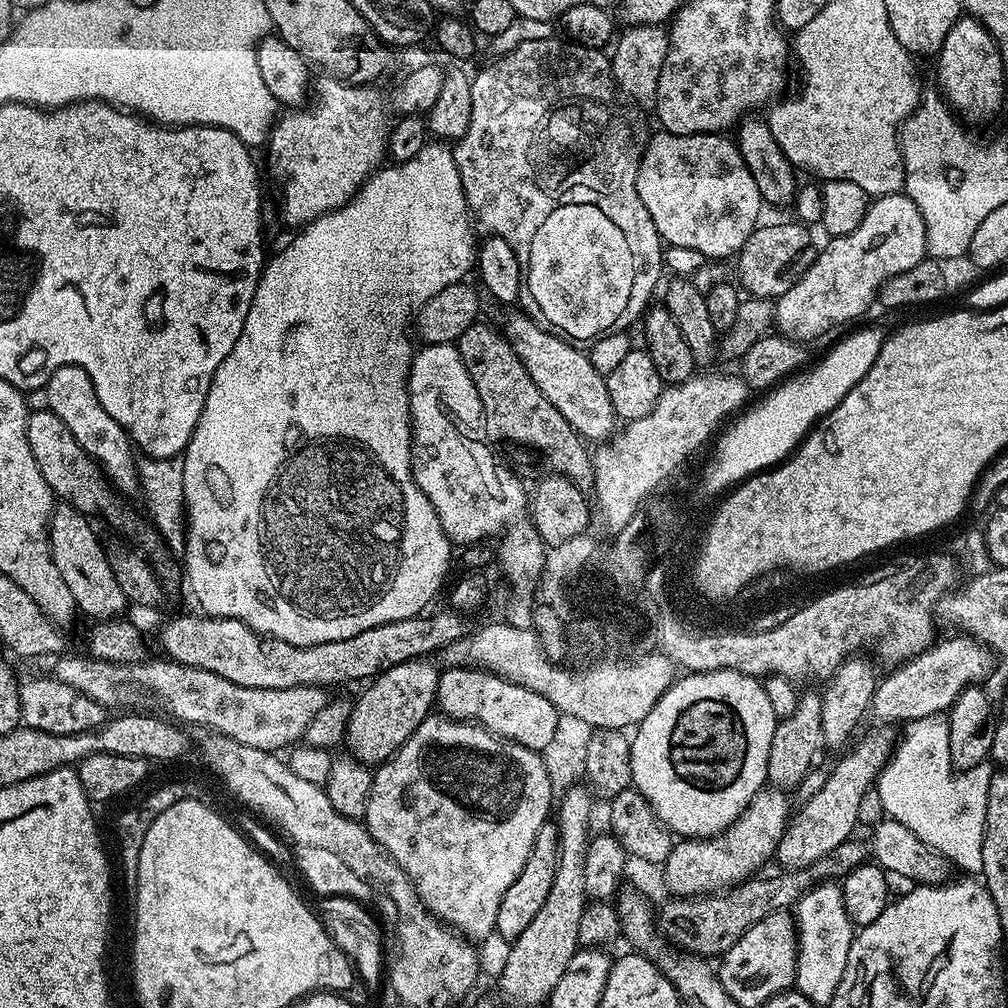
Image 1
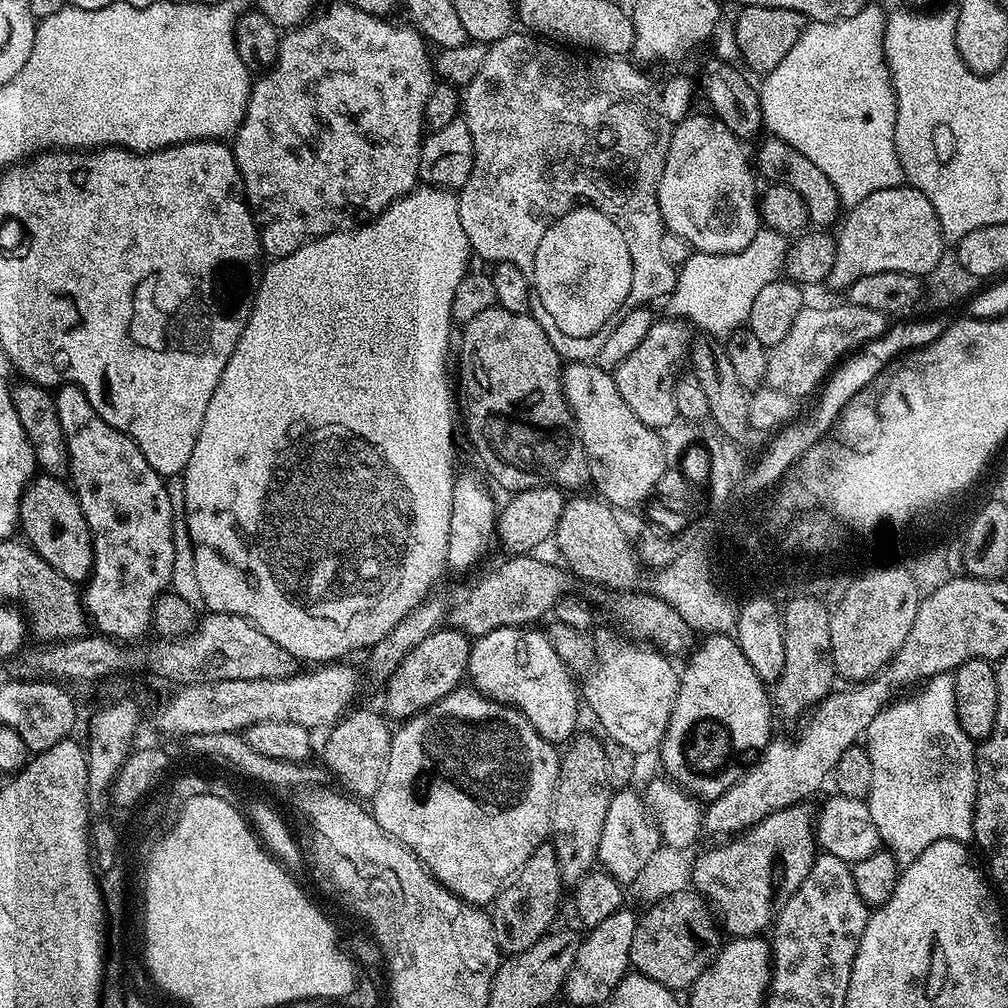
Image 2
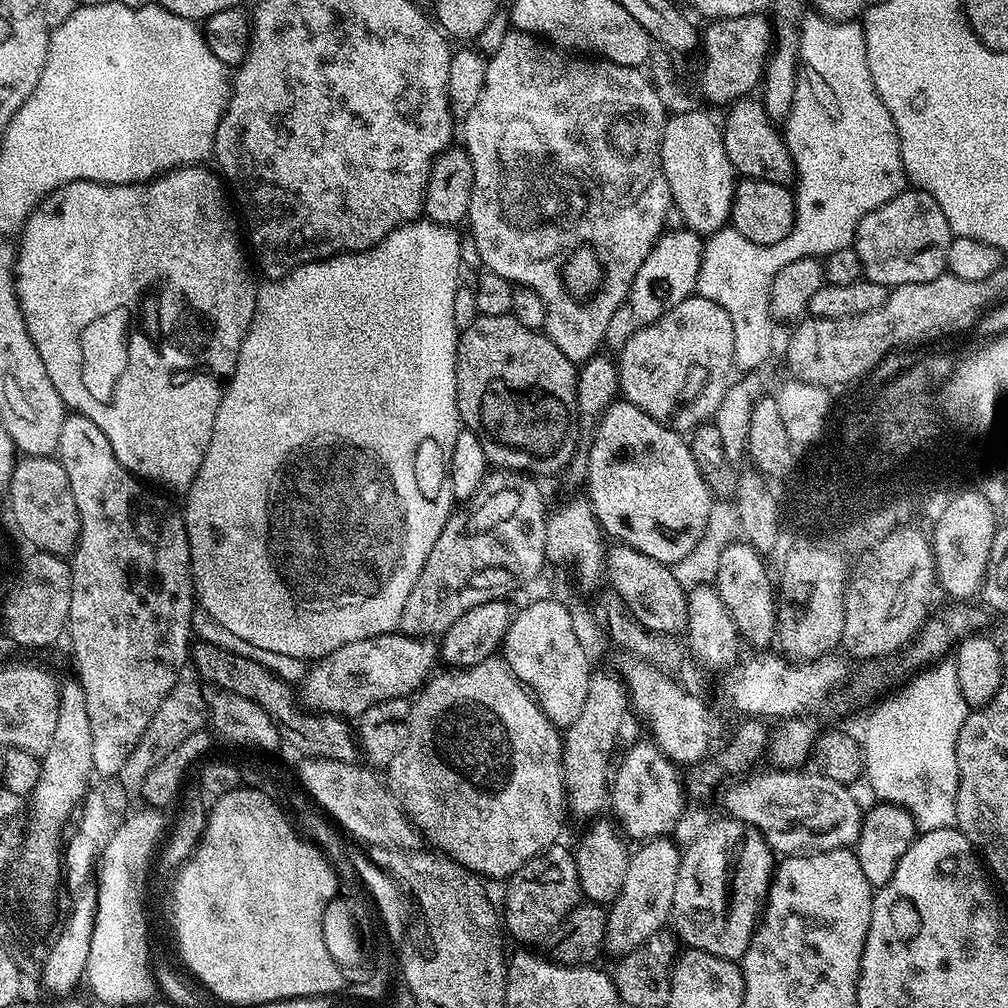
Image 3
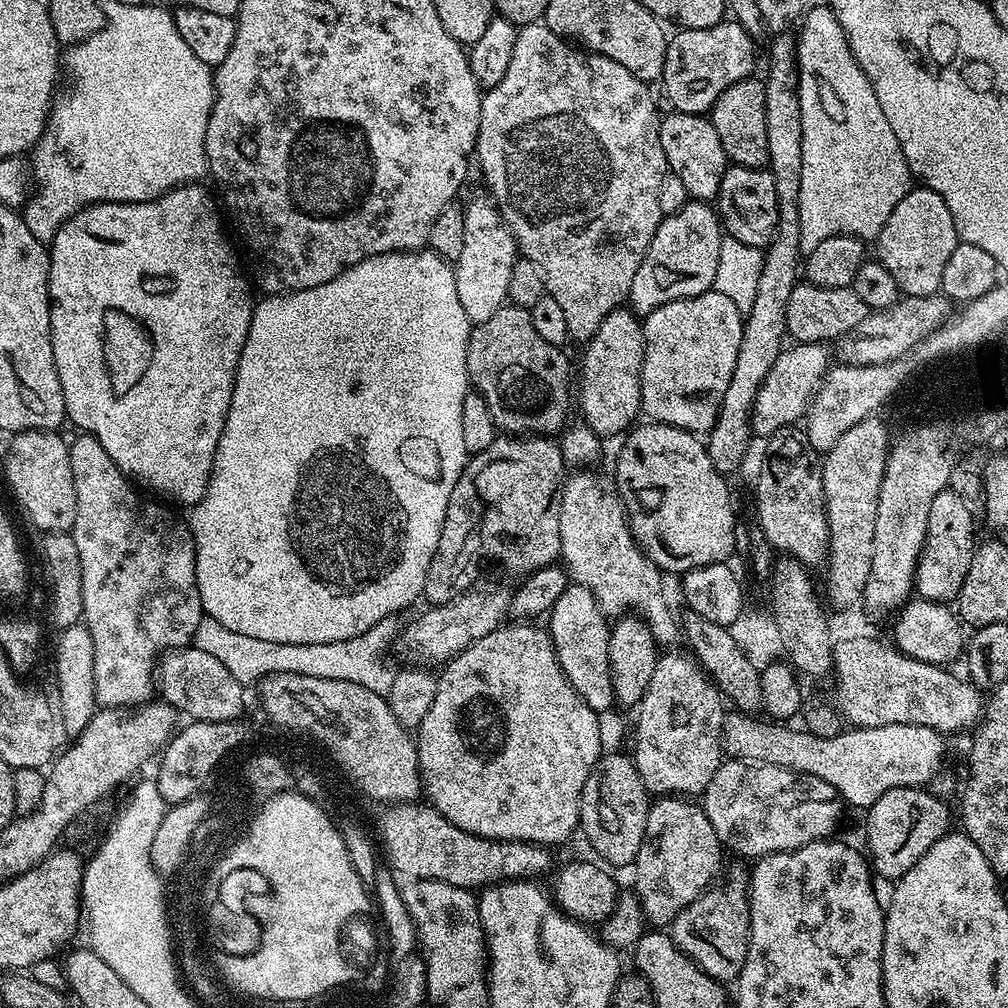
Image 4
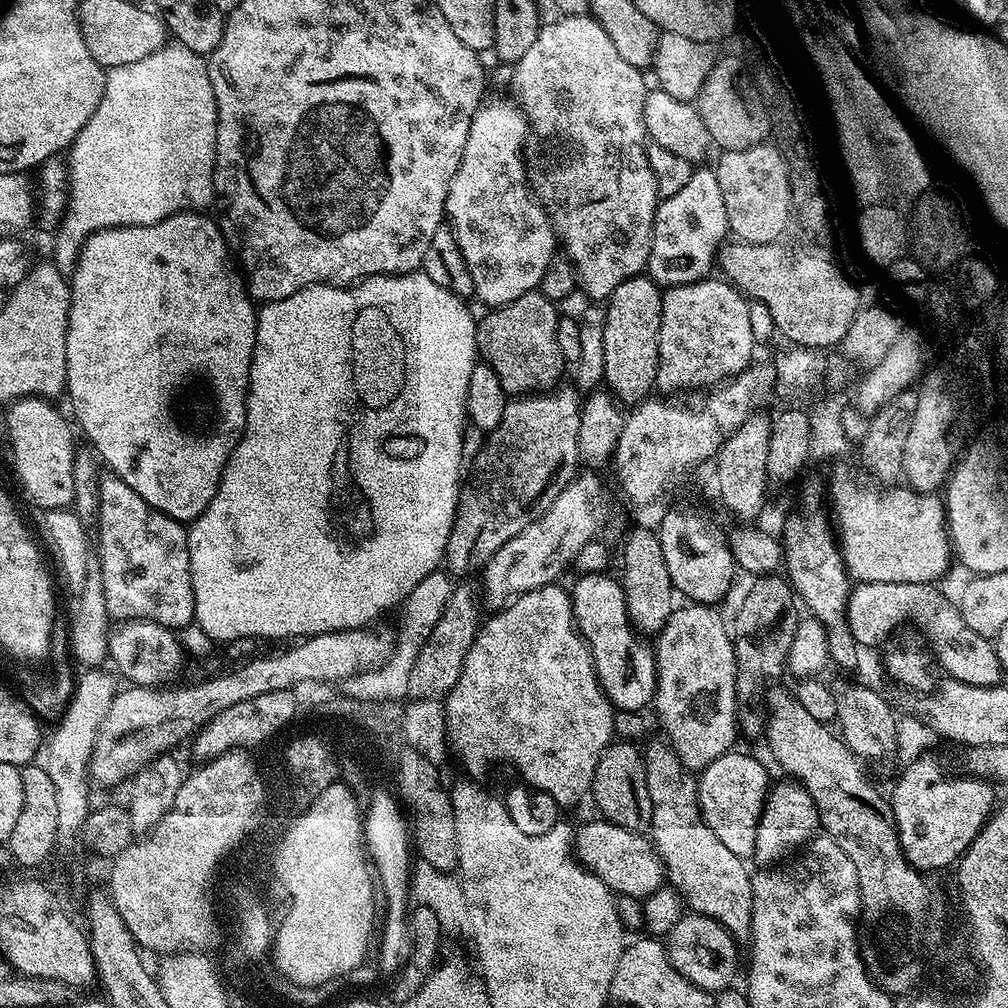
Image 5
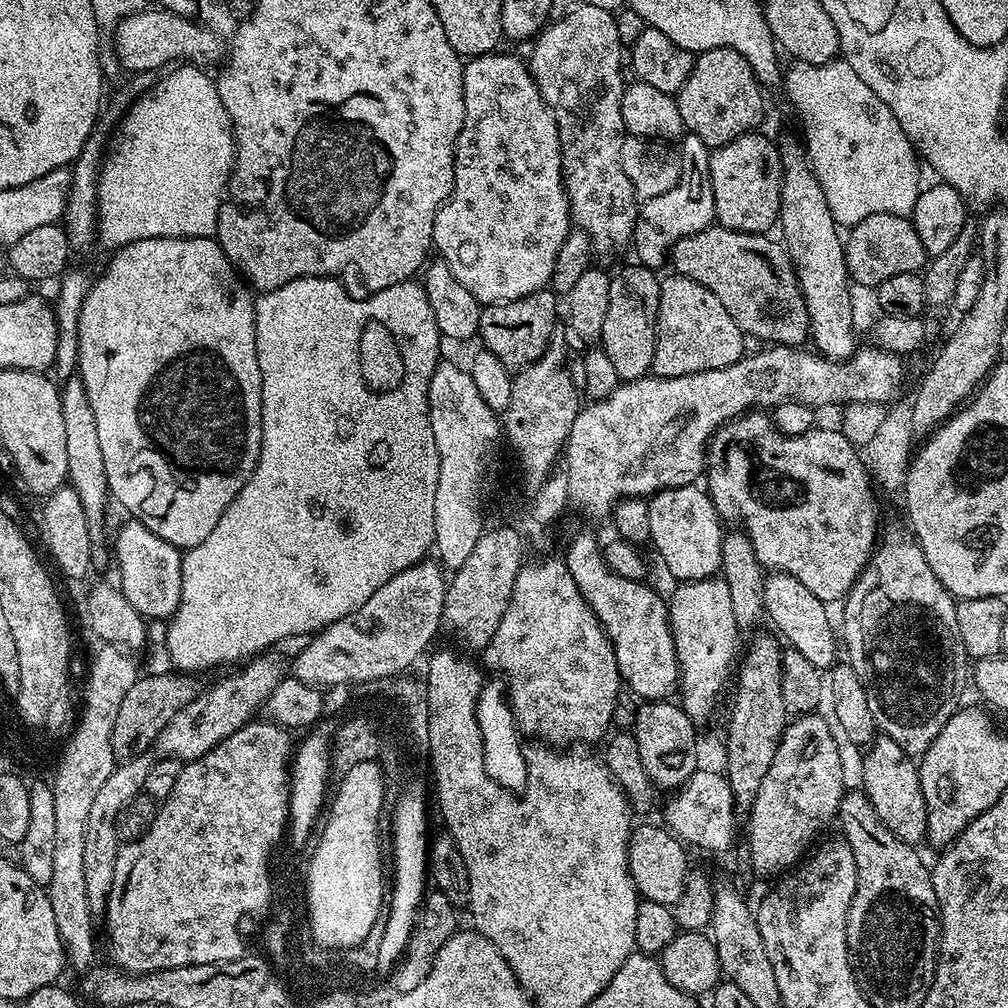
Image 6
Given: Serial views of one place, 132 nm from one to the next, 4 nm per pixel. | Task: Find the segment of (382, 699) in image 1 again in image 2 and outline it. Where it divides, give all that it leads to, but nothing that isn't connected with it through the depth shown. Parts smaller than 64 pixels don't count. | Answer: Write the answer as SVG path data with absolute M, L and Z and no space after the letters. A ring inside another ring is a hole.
M441 626L430 634L430 638L422 638L422 642L418 642L418 646L414 646L414 650L402 658L398 670L394 670L384 685L383 711L393 721L403 722L409 716L417 716L431 704L437 704L443 696L449 696L455 688L465 683L471 650L472 640L451 626Z

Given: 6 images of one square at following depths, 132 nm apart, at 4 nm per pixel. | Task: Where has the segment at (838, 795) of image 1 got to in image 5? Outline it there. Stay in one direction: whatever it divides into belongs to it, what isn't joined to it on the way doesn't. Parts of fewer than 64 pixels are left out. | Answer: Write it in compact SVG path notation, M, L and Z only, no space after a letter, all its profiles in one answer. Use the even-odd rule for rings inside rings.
M686 914L678 922L678 926L674 926L674 930L668 932L666 947L668 957L674 967L702 991L715 994L737 983L736 971L739 968L741 971L742 968L742 960L740 964L740 956L736 953L738 941L714 917L703 914Z

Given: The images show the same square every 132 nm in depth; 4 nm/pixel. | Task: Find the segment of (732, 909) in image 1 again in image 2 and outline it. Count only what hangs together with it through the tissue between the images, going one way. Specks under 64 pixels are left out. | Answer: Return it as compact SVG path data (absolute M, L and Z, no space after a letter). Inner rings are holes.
M690 888L661 898L649 908L651 909L644 916L642 914L637 919L629 965L635 971L642 973L643 976L661 982L662 985L675 992L689 989L693 982L701 976L702 970L709 965L721 947L722 939L720 940L718 936L720 932L715 917L704 897Z

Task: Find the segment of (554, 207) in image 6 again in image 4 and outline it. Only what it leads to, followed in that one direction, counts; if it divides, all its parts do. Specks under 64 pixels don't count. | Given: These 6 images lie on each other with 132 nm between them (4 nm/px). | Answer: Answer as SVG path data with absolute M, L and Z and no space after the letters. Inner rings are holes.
M483 199L472 200L464 208L466 230L462 238L461 256L454 261L458 302L462 302L462 310L466 310L473 325L486 322L486 318L491 318L496 311L505 307L510 290L510 274L514 274L518 259L512 231L504 225L500 211L491 199Z

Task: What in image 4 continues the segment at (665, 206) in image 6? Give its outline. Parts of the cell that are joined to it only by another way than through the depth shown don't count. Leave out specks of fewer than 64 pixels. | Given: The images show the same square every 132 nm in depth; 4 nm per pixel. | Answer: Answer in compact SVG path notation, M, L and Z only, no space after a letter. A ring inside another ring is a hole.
M692 200L682 205L676 213L665 215L628 291L627 303L632 311L643 318L666 302L709 291L716 283L721 239L722 221L711 203Z

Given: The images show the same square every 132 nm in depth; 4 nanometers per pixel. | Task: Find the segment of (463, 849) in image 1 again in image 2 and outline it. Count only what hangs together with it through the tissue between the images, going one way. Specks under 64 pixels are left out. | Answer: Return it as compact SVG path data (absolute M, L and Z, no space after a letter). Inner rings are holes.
M461 686L455 688L449 696L443 696L437 704L431 704L423 712L419 712L417 716L409 716L393 731L386 774L382 778L382 786L378 786L376 795L371 797L370 811L378 826L382 826L382 830L386 830L390 838L402 842L402 846L413 852L439 884L446 886L459 900L464 900L467 904L488 906L499 896L501 888L528 861L530 854L534 854L534 850L538 850L538 846L549 839L552 831L552 799L560 773L560 757L557 745L542 738L542 734L538 734L538 730L522 715L519 708L500 704L471 687Z

